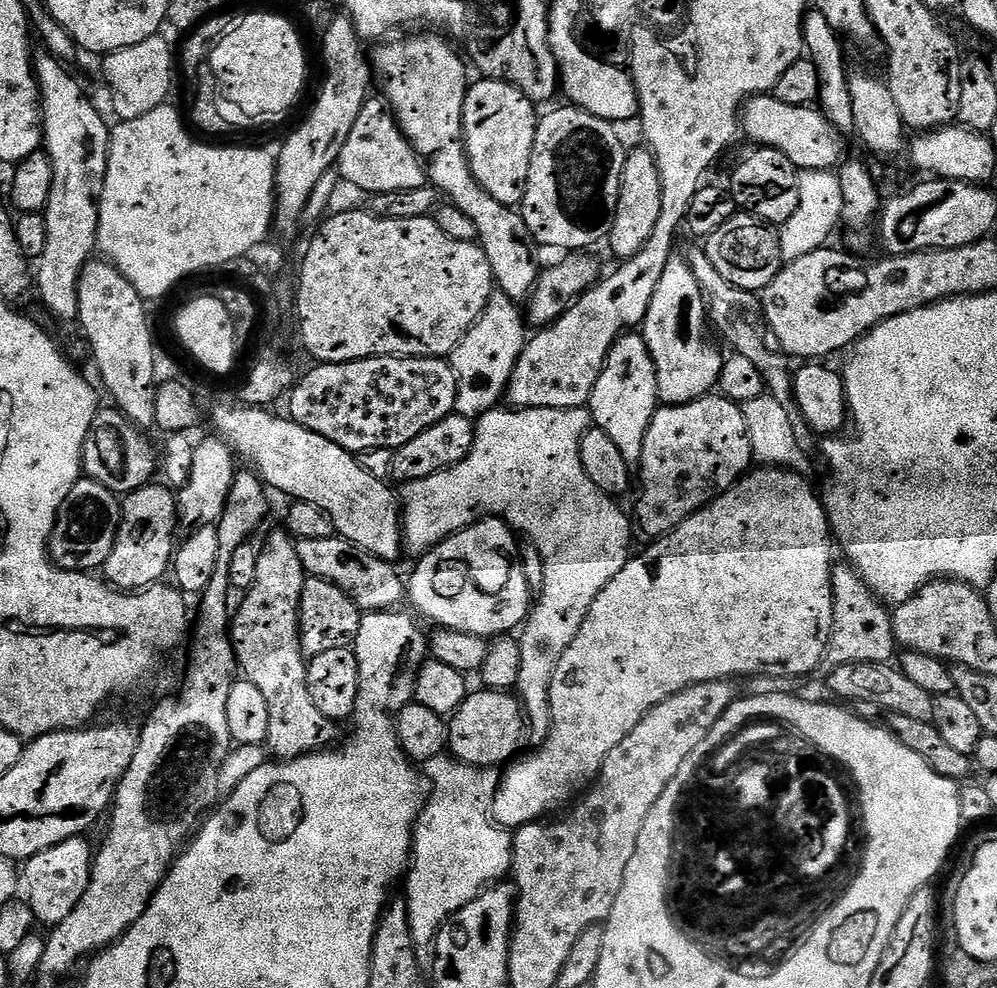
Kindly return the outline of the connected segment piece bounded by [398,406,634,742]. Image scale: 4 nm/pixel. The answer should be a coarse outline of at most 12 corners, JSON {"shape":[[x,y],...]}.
{"shape":[[497,406],[470,454],[403,485],[419,558],[493,515],[546,574],[515,691],[550,682],[634,524],[582,466],[583,408]]}

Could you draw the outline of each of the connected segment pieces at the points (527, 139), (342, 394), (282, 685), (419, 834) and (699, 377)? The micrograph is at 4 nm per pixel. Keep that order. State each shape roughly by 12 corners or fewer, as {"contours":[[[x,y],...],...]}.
{"contours":[[[480,78],[464,103],[474,178],[524,203],[538,108]],[[439,356],[316,364],[287,415],[346,451],[406,446],[456,411]],[[287,531],[263,541],[230,620],[277,761],[327,749],[300,649],[306,573]],[[430,758],[406,876],[422,966],[512,870],[501,773]],[[674,254],[642,335],[665,405],[719,385],[704,291]]]}

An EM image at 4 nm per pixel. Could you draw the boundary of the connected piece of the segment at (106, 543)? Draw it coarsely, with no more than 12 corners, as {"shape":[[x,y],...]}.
{"shape":[[82,478],[66,494],[50,541],[68,572],[103,569],[122,504]]}

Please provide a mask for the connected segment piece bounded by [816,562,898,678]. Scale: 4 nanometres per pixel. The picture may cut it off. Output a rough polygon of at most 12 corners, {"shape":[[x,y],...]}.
{"shape":[[849,563],[832,571],[834,626],[817,668],[889,663],[891,611]]}

